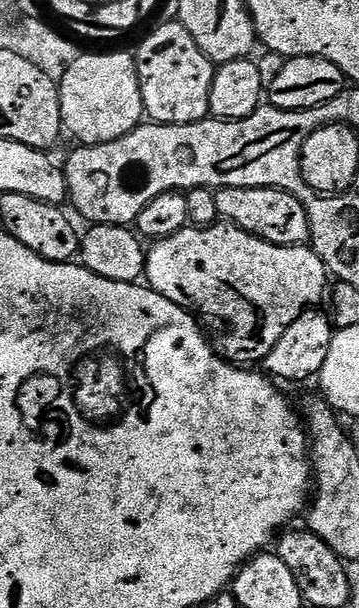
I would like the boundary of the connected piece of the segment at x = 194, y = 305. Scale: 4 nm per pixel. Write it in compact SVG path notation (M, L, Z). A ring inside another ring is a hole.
M225 221L210 227L187 225L163 239L155 239L146 253L145 282L153 291L168 297L185 311L207 315L223 323L216 347L223 359L235 365L258 365L268 357L280 337L301 314L319 306L328 291L328 272L324 261L309 245L272 245L244 229Z

